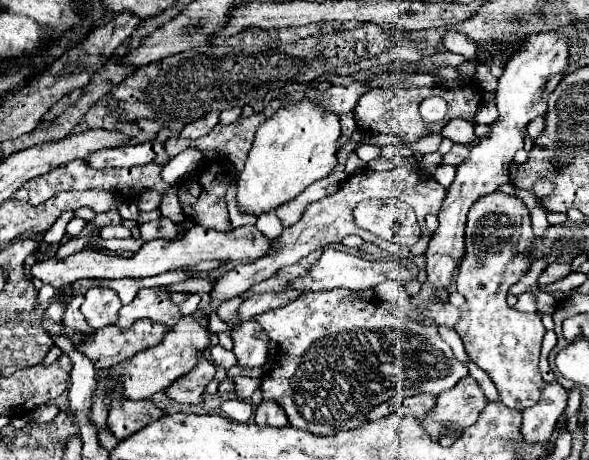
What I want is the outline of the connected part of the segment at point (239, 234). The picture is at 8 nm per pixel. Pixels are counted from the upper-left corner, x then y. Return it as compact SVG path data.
M200 225L190 227L180 239L152 239L144 243L132 257L122 255L104 255L96 251L80 251L76 255L70 255L66 259L46 259L32 267L32 275L40 279L44 285L52 285L54 289L60 289L62 285L74 283L84 277L96 277L96 279L124 279L124 277L152 277L166 271L178 271L186 269L190 265L208 261L208 259L222 259L222 261L254 261L262 257L270 249L270 241L258 233L254 225L238 227L232 233L222 233L214 229L204 229Z

